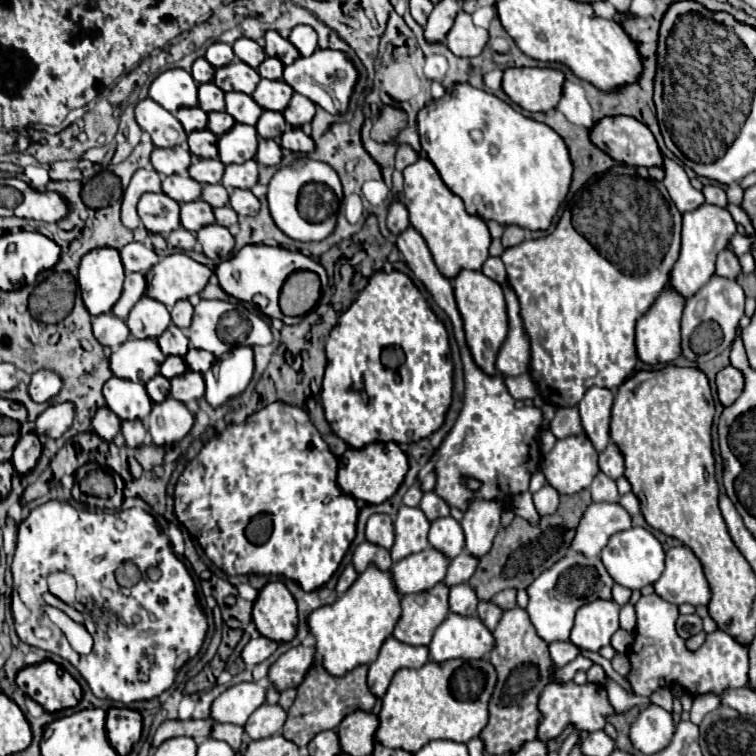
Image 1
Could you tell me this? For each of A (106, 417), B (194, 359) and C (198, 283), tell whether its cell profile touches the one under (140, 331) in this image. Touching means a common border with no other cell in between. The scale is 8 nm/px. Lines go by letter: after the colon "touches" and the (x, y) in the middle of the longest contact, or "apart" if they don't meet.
A: apart
B: apart
C: touches (158, 301)

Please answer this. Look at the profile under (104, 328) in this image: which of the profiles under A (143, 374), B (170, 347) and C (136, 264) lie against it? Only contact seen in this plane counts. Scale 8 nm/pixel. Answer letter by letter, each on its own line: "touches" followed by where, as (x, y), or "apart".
A: touches (121, 343)
B: apart
C: apart

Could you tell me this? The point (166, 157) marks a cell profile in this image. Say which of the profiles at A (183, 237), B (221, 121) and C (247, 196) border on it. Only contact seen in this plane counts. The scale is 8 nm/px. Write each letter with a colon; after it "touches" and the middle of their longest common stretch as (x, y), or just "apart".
A: apart
B: apart
C: apart

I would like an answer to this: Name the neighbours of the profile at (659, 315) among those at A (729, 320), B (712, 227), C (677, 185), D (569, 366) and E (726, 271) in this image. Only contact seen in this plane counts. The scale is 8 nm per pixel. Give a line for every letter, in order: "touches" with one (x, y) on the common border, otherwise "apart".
A: touches (680, 323)
B: touches (676, 292)
C: apart
D: touches (636, 322)
E: apart

